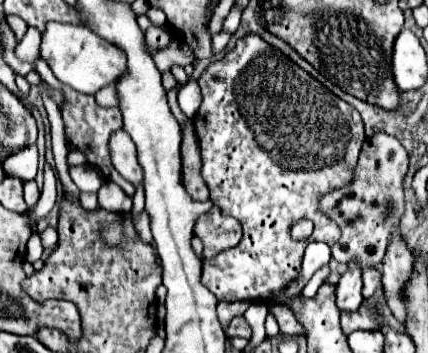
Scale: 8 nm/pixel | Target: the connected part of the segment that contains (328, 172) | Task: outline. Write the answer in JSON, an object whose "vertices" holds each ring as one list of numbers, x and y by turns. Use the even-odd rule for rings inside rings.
{"vertices":[[248,34,244,38,240,38,236,42,236,48,230,50,222,60,218,62,212,62,200,76,198,80,200,88,202,88,202,106,200,110,196,112,194,116,194,130,196,130,196,136,200,140,200,148,202,148,202,176,206,176,206,184,210,188,210,200,214,206,220,208,220,212,224,216,232,216,236,218,240,224,242,224,242,230,244,230,244,236,240,240,238,246,234,246,232,250,228,252,220,252,220,256,214,256,214,258,206,258,204,260,204,266,202,266,202,284,218,298,218,300,226,300,226,302,236,302,236,300,250,300,250,302,270,302,274,300,274,296,292,280,298,276,300,272,300,264,302,264,302,256,304,256,304,250,310,242,326,242,328,246,334,246,338,240,340,240,340,228,334,220,328,220,320,210,318,210,318,204,316,200,332,190,332,188,338,188,338,186,344,186,348,184,348,180,352,178,352,168,356,166,356,160,358,160,358,154,360,154,360,148,362,148,362,142,366,140,364,136,364,124,362,124,362,118,360,114,354,110,354,106,346,104,344,100,340,100,338,96,334,96,326,86,322,86,316,78,312,78,308,72,304,72,300,66,292,64,290,58,286,58,282,52,274,50,272,46,268,46,260,36,256,34],[266,138,272,140,272,146,266,150],[300,218,308,218,314,222,314,232,308,240,304,242,294,242,290,238,290,226,300,220]]}

